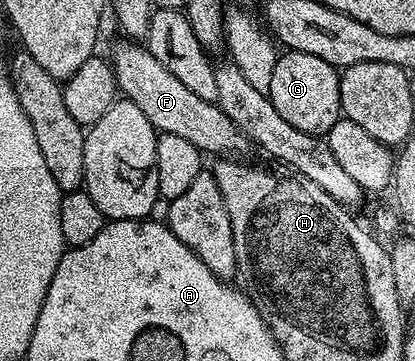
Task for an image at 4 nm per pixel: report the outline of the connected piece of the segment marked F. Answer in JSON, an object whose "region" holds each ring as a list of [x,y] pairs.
{"region":[[[120,40],[110,53],[110,61],[119,93],[138,104],[146,120],[150,120],[152,127],[160,134],[183,136],[205,155],[232,156],[237,153],[235,150],[249,149],[249,140],[232,123],[230,116],[226,116],[226,112],[222,112],[215,102],[198,100],[198,96],[194,96],[194,92],[190,92],[190,88],[186,88],[174,72],[162,68],[162,64],[154,60],[147,45]]]}

